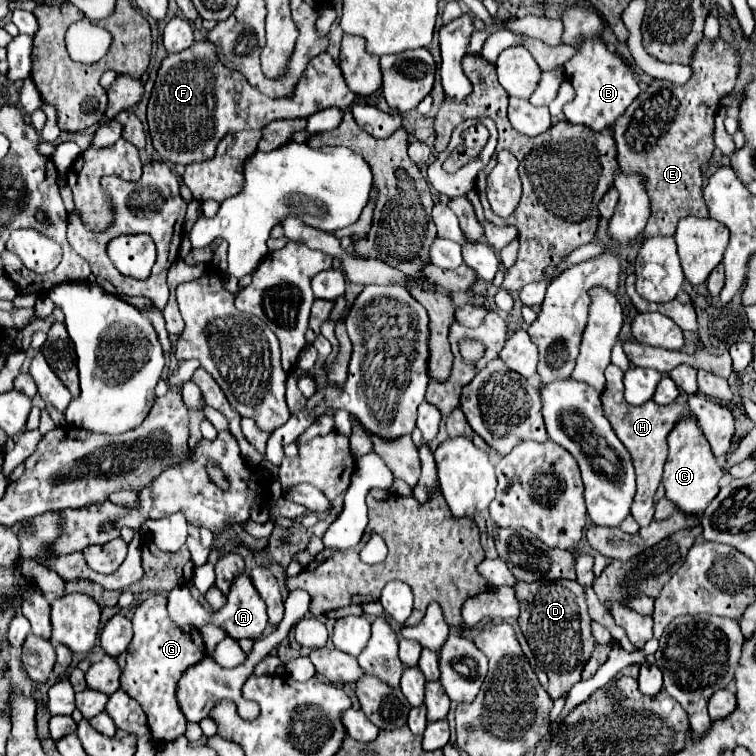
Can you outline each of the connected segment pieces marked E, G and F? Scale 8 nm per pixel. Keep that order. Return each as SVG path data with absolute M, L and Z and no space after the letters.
M706 38L702 44L698 44L698 52L694 52L692 60L692 78L684 86L674 86L670 82L654 80L642 96L630 108L614 122L614 140L618 148L618 164L620 172L632 174L638 172L646 178L646 188L650 196L650 220L646 226L648 236L674 236L676 224L684 216L708 216L706 202L702 198L702 162L708 162L712 150L714 150L714 116L720 108L722 94L732 92L738 76L738 64L740 64L742 52L736 50L732 44L718 38L716 42L708 42Z
M162 594L148 596L142 604L136 606L134 618L134 638L126 652L126 666L120 676L120 688L134 698L148 718L148 728L156 746L164 746L184 736L186 718L176 702L176 684L180 676L204 658L202 640L196 644L194 638L184 632L174 620L170 620L166 610L166 598Z
M206 40L194 42L184 52L168 54L162 60L148 102L148 132L154 150L162 160L166 158L172 164L188 166L210 160L216 154L218 142L228 134L262 130L274 120L308 118L330 106L346 110L350 108L352 100L354 92L346 88L338 64L326 52L310 60L292 98L270 100L268 96L250 88L238 70L226 68L216 54L216 46Z

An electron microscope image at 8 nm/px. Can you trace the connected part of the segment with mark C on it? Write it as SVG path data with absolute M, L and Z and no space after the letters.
M686 418L680 420L674 430L668 436L668 460L664 464L664 476L662 476L662 484L666 488L666 498L686 516L698 518L706 506L710 504L710 500L718 494L718 482L722 478L722 468L718 464L718 460L712 456L710 452L710 444L706 442L706 438L702 436L702 430L698 428L694 418Z

